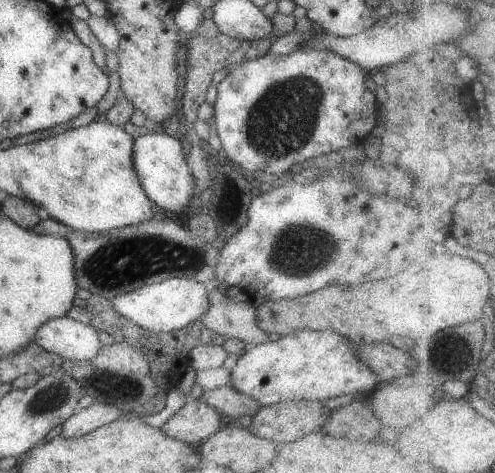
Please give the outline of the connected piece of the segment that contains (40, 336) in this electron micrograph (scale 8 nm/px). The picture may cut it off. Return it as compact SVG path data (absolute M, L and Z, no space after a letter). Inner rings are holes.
M65 317L44 322L35 331L33 342L62 359L91 360L102 347L91 325Z

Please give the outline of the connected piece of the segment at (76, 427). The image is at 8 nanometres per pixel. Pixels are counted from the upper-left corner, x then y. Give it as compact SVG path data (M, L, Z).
M93 401L89 406L77 409L61 425L60 435L64 439L81 436L119 418L123 413L113 404L103 404Z

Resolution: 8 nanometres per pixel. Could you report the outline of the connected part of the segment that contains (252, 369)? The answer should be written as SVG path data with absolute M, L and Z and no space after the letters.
M299 329L278 340L245 348L231 367L229 384L260 405L283 401L321 401L344 394L369 392L380 385L378 376L360 359L346 335L336 331Z

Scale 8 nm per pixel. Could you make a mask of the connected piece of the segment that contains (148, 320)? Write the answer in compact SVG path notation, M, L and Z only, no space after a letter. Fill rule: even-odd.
M171 277L158 283L140 286L117 295L111 300L114 309L133 324L154 333L178 331L198 318L208 309L208 287L195 279Z

